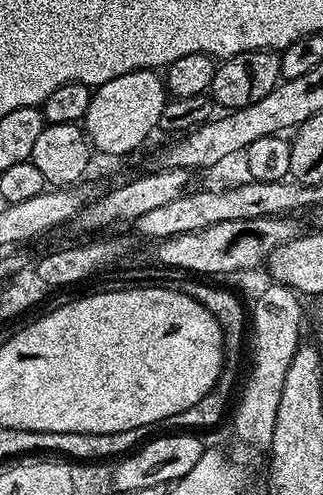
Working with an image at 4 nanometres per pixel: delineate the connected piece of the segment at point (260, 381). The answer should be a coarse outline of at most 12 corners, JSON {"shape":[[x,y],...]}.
{"shape":[[272,282],[250,306],[252,371],[232,426],[267,451],[302,344],[301,295]]}

